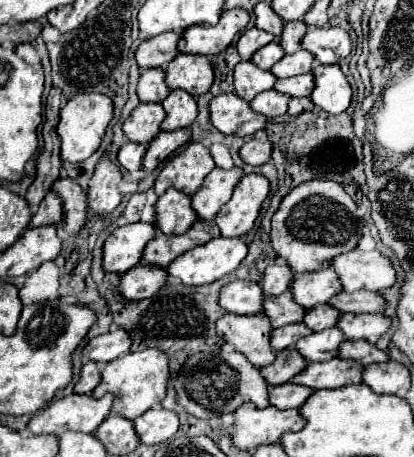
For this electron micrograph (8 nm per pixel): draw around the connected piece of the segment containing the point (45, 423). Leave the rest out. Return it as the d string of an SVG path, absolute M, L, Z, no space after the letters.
M109 393L101 399L93 399L91 395L69 395L49 403L43 411L33 415L27 427L33 435L61 435L65 431L93 433L109 415L111 403L113 395Z

